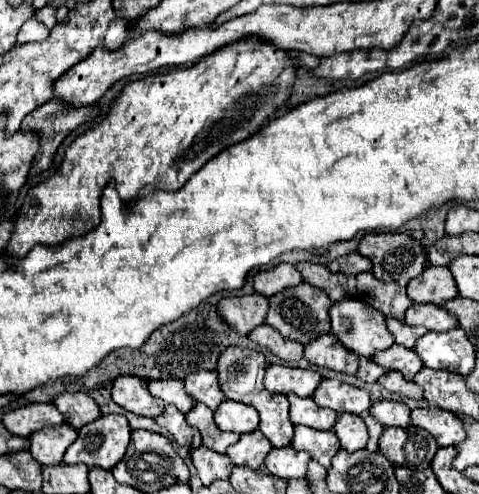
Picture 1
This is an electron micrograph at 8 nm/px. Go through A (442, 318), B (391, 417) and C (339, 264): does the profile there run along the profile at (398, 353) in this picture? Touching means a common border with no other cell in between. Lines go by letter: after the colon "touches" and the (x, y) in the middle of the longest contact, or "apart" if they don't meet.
A: apart
B: apart
C: apart

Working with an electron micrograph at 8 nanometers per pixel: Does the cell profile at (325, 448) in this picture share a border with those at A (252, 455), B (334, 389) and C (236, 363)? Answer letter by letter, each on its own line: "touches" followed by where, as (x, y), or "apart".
A: apart
B: apart
C: touches (293, 435)

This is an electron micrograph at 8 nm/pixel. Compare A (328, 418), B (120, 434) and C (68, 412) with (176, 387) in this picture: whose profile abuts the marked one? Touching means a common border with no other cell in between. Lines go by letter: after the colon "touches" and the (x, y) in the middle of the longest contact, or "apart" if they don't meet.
A: apart
B: apart
C: apart

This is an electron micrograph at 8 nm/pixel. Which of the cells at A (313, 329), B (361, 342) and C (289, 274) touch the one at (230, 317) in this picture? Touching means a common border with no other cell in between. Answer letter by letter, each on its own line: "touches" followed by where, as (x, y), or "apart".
A: touches (268, 309)
B: apart
C: touches (262, 294)

